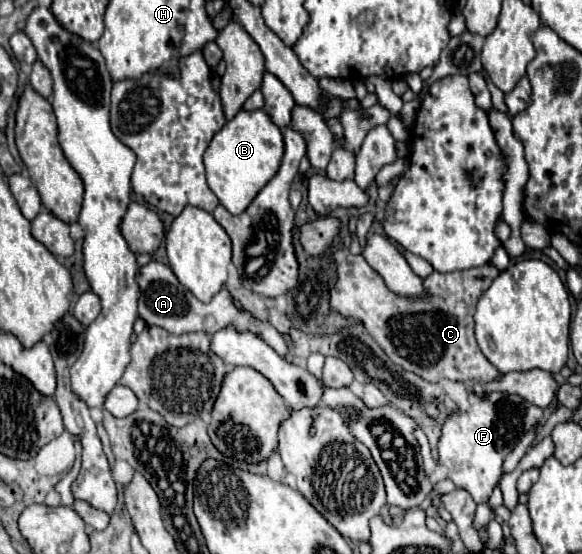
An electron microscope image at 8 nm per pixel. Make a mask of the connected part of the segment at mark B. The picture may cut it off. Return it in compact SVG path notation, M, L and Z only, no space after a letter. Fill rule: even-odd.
M239 111L235 119L227 121L225 127L213 137L209 149L205 151L207 185L231 215L241 215L277 173L281 157L283 133L277 125L273 125L265 111Z

